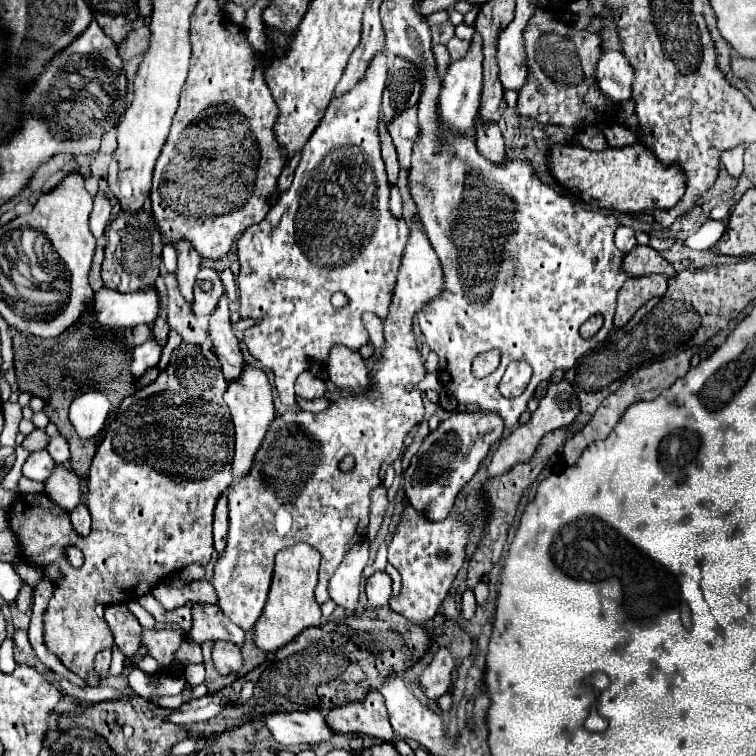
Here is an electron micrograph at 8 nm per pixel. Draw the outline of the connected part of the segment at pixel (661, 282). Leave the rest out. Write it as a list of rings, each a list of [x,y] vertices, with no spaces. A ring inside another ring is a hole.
[[[645,275],[639,279],[629,279],[617,293],[617,311],[613,319],[613,327],[621,329],[635,311],[645,305],[649,299],[663,295],[667,291],[667,277],[665,275]]]

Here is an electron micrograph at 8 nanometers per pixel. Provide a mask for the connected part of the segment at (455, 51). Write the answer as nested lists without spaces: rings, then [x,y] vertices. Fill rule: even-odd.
[[[453,37],[453,39],[447,43],[447,49],[449,49],[451,61],[463,59],[463,57],[467,55],[469,47],[471,47],[471,41],[463,41],[463,39],[457,39],[457,37]]]

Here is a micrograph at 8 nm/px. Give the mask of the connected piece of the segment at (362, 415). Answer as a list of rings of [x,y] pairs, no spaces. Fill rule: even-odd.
[[[419,223],[411,225],[409,241],[403,251],[395,293],[391,299],[391,307],[387,319],[383,321],[385,327],[385,347],[383,353],[375,359],[371,375],[371,387],[365,393],[355,393],[351,397],[341,397],[337,403],[329,403],[329,407],[321,413],[307,413],[307,411],[285,411],[277,415],[261,441],[259,451],[255,453],[251,471],[229,485],[229,539],[225,551],[219,555],[215,563],[213,587],[219,595],[219,609],[241,629],[251,631],[255,621],[259,619],[267,589],[273,575],[273,559],[275,553],[283,547],[291,547],[295,543],[309,543],[321,553],[321,581],[315,589],[315,599],[323,605],[327,595],[327,585],[335,569],[345,559],[347,551],[355,543],[363,543],[367,537],[369,525],[369,493],[383,483],[387,467],[401,455],[403,441],[409,431],[421,423],[423,419],[423,397],[417,383],[425,377],[423,357],[417,349],[417,341],[413,335],[413,317],[423,307],[427,307],[435,297],[443,291],[443,271],[437,253],[433,251],[425,231]],[[411,383],[415,389],[411,393],[405,391],[405,385]],[[347,455],[355,457],[353,471],[341,471],[339,461]]]

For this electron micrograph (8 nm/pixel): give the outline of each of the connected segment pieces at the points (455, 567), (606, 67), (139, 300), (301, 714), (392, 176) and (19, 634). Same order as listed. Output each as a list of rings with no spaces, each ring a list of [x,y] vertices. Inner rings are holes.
[[[407,503],[403,505],[403,523],[389,543],[389,563],[401,573],[403,589],[401,597],[393,599],[389,607],[395,613],[401,613],[409,621],[421,625],[437,615],[441,601],[447,597],[447,591],[463,565],[463,549],[467,543],[467,525],[461,515],[449,515],[441,523],[431,523],[423,519],[417,511],[411,511]]]
[[[607,51],[603,59],[597,61],[593,75],[603,97],[609,95],[609,99],[615,103],[631,97],[633,69],[629,67],[629,61],[623,57],[621,51]]]
[[[151,287],[127,295],[108,295],[108,290],[95,294],[94,305],[97,319],[109,329],[137,327],[141,323],[155,321],[159,313],[159,295]]]
[[[319,709],[265,715],[263,721],[271,729],[275,741],[285,747],[319,745],[327,743],[335,735],[335,731],[325,721],[325,713],[321,713]]]
[[[383,121],[379,123],[379,133],[381,133],[381,154],[387,177],[389,177],[389,185],[395,187],[397,173],[399,173],[399,163],[397,163],[397,155],[395,155],[395,145],[391,143],[391,139],[387,139],[387,131],[383,131]]]
[[[15,627],[15,629],[13,629],[13,641],[15,641],[15,645],[27,655],[27,659],[29,659],[33,665],[39,665],[39,659],[37,659],[35,651],[33,651],[29,639],[27,639],[27,631],[25,631],[25,629]]]

